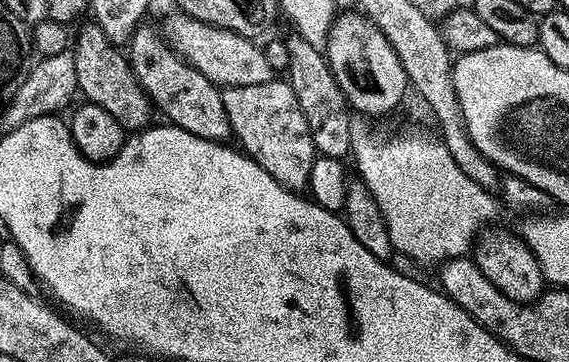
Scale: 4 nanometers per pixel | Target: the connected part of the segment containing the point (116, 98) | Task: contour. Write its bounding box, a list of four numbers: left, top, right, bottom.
[74,22,154,133]

